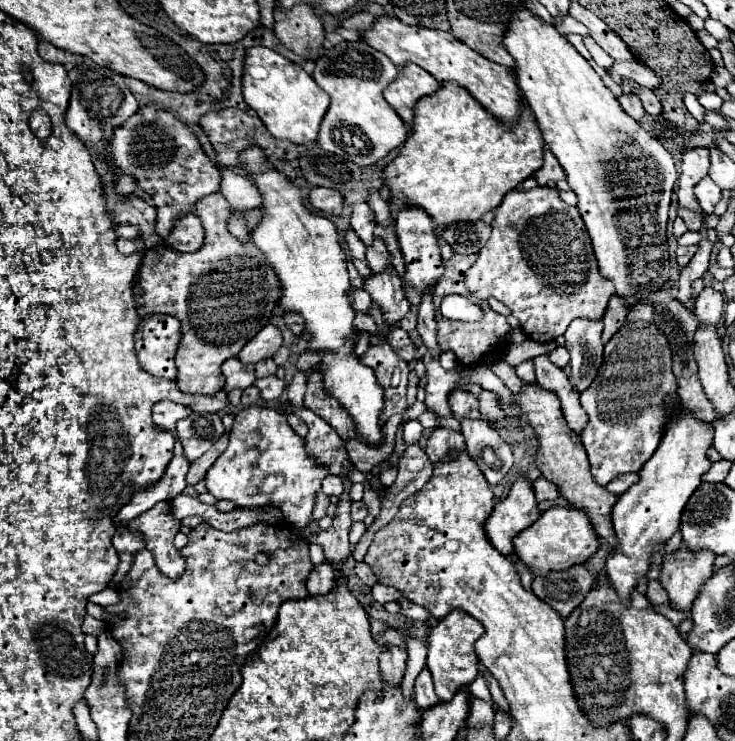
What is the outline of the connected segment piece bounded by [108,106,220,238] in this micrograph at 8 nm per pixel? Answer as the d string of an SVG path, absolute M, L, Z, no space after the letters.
M142 106L134 116L128 118L128 122L124 122L124 126L118 126L118 130L114 130L114 138L108 142L108 154L112 158L112 164L122 174L132 174L138 180L140 188L146 190L154 198L156 210L158 210L156 234L160 238L168 238L180 214L190 212L200 198L214 194L220 188L220 172L202 152L200 142L194 136L194 132L186 124L182 124L174 114L158 106Z

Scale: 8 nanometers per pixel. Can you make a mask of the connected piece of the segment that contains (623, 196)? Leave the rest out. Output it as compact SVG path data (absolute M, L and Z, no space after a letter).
M522 8L516 12L508 34L504 36L504 46L518 62L514 70L518 86L522 86L522 94L538 120L544 142L558 158L566 172L568 184L578 196L578 210L592 238L594 256L598 260L602 278L614 282L616 296L634 302L646 300L650 290L660 290L670 276L666 222L672 188L678 178L672 156L618 106L618 100L588 64L588 60L582 58L574 46L556 32L552 24L540 22L534 18L534 14Z

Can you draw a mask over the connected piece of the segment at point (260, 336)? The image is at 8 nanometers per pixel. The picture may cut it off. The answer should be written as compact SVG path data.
M266 324L238 354L238 360L244 364L256 364L260 360L272 358L282 346L282 334L274 324Z

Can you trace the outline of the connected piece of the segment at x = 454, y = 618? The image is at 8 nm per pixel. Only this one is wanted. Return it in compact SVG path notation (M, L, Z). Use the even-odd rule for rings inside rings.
M452 610L446 618L440 618L428 636L428 670L434 676L434 690L442 702L448 702L460 688L474 682L480 672L480 660L474 650L474 642L484 634L484 626L470 618L464 610Z

